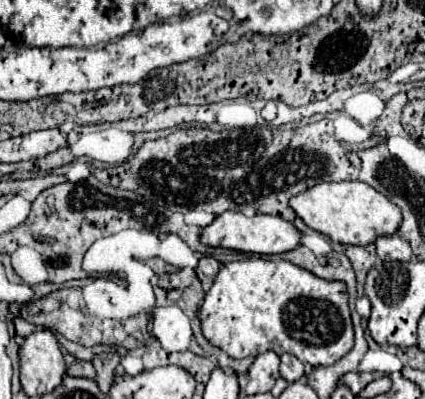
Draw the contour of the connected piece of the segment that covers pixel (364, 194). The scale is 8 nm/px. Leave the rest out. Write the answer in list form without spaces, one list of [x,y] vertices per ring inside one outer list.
[[[319,182],[317,186],[293,196],[289,206],[309,228],[341,244],[365,246],[375,242],[379,234],[395,234],[401,224],[399,208],[365,182]]]

